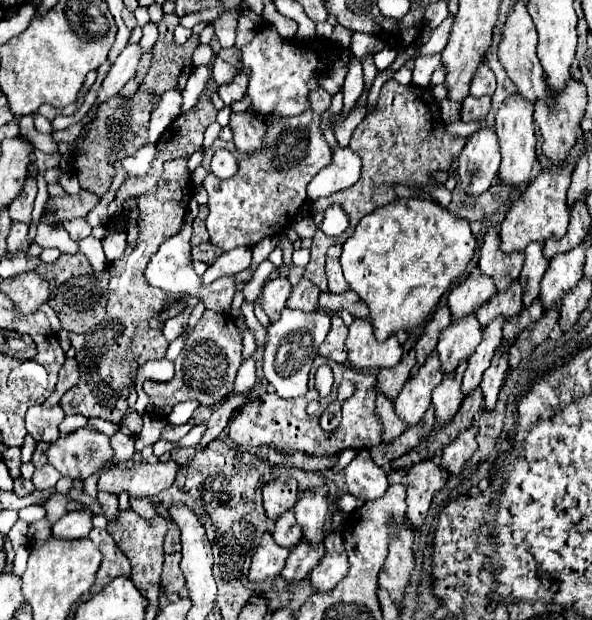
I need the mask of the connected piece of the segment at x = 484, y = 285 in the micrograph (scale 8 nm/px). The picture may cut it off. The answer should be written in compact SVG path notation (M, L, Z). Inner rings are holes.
M474 272L466 276L460 284L456 284L448 296L450 312L456 318L462 318L464 314L476 312L478 306L488 302L488 298L496 292L494 280L490 276L484 276L480 272Z

